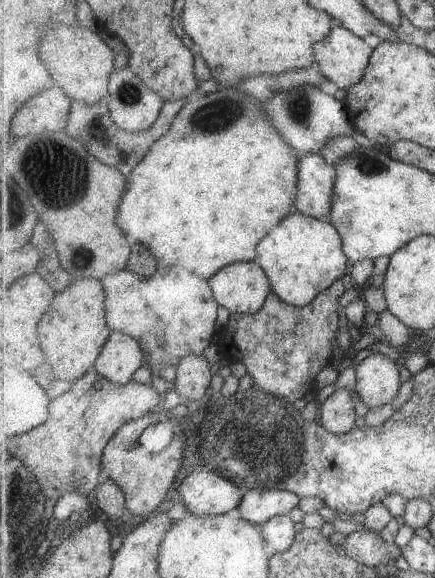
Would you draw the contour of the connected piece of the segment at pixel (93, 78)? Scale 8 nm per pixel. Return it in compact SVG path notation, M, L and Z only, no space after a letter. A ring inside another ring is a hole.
M81 24L77 26L55 26L43 38L43 62L73 101L94 105L109 97L110 78L114 74L115 54L103 38Z

